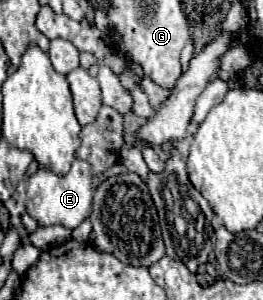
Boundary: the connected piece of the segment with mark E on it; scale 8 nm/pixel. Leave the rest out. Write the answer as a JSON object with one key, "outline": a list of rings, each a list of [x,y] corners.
{"outline":[[[75,158],[69,174],[63,176],[63,178],[59,178],[57,174],[41,168],[41,170],[37,170],[37,172],[27,180],[27,198],[25,198],[27,214],[37,220],[39,228],[51,226],[51,224],[61,224],[61,226],[73,230],[73,228],[77,228],[83,220],[89,218],[93,192],[95,192],[95,190],[93,190],[91,166],[89,166],[85,160],[81,160],[81,158]]]}

